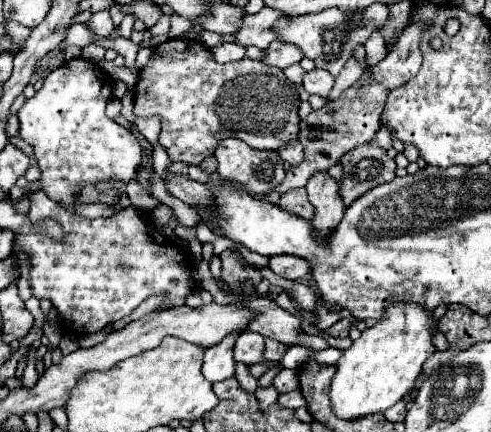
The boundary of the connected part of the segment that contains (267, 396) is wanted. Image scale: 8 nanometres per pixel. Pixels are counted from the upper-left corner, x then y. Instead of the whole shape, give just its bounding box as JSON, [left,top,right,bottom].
[255,384,279,410]

